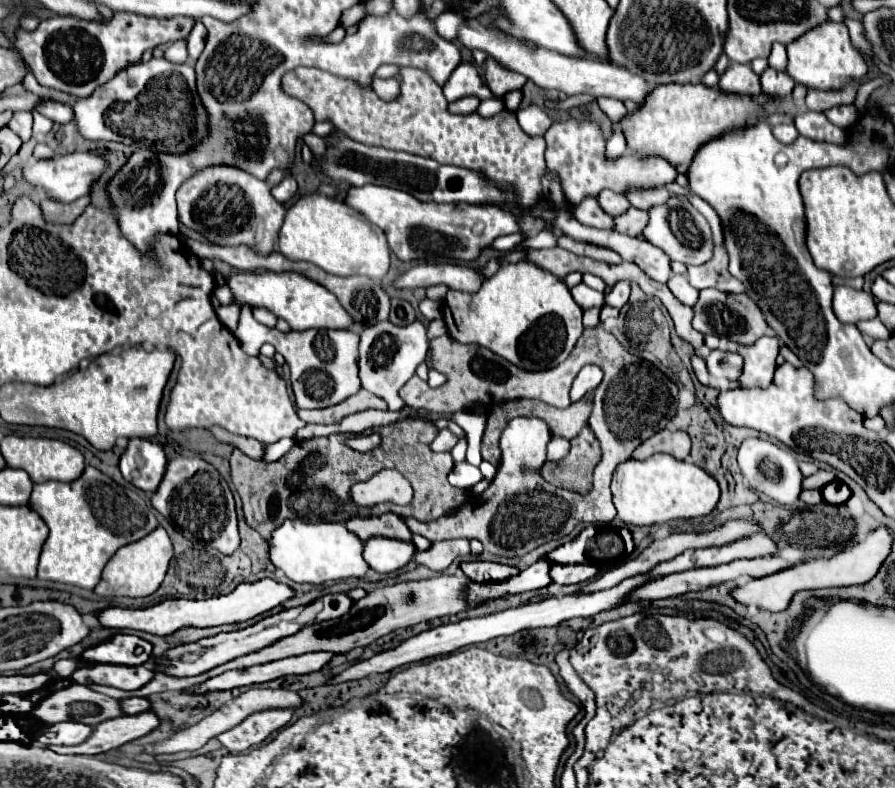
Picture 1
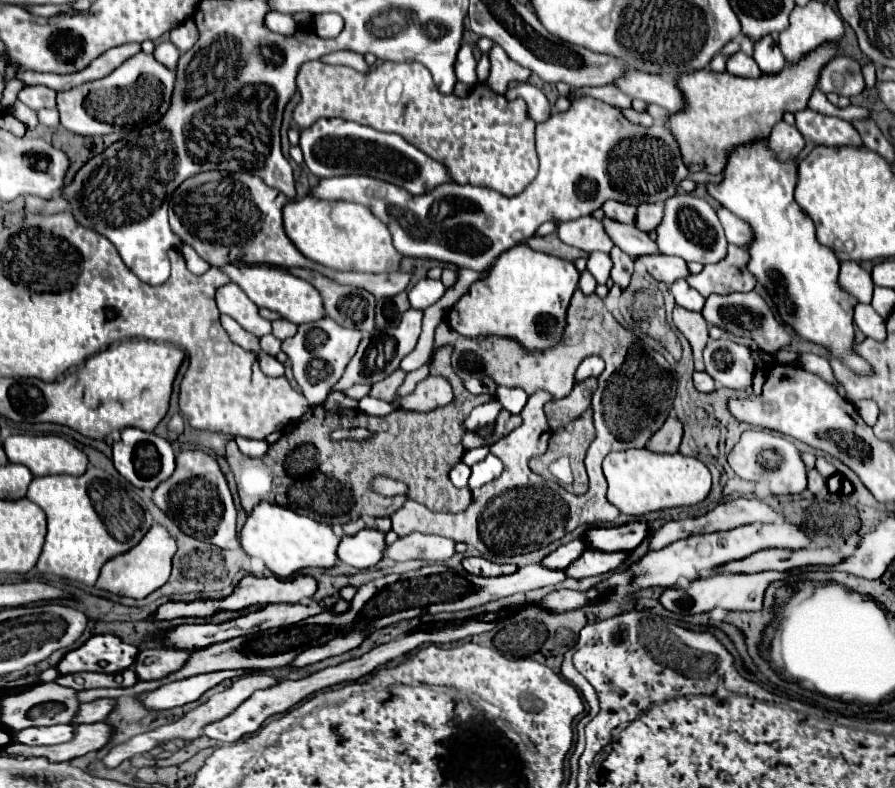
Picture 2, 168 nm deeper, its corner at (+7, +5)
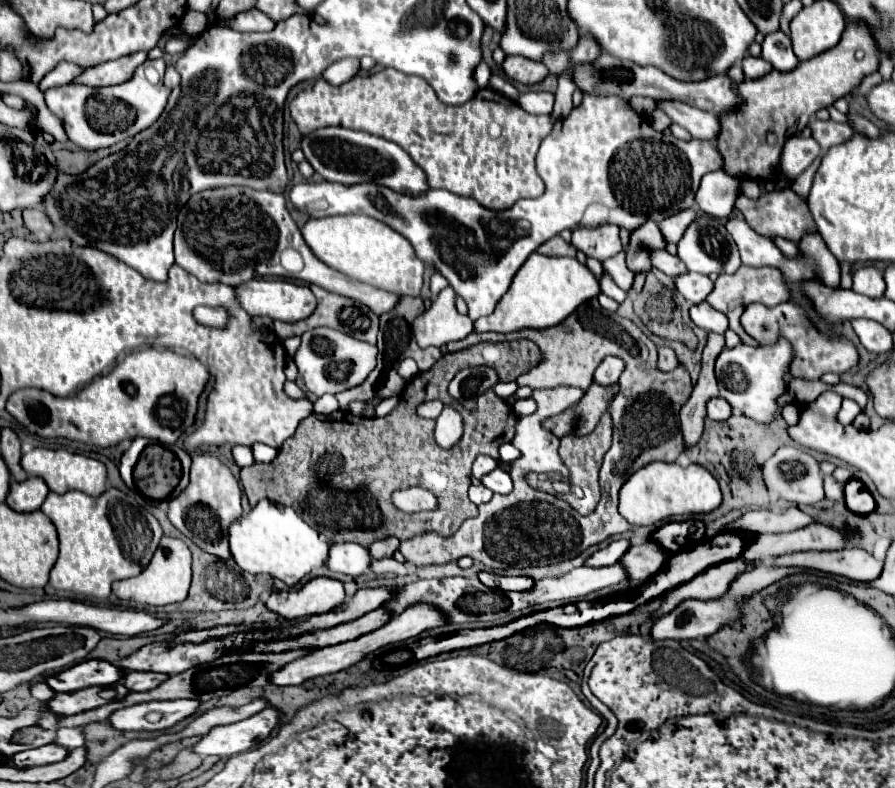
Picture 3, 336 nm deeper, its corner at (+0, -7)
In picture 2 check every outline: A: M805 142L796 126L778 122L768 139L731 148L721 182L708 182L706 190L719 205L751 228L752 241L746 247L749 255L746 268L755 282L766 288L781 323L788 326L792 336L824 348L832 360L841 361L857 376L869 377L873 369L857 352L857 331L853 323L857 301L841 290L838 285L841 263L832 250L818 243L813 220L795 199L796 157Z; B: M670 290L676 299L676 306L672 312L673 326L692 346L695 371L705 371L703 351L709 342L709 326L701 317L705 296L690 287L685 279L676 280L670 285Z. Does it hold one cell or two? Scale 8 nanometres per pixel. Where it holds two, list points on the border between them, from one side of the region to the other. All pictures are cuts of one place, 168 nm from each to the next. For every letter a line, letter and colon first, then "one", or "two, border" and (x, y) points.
A: two, border (767, 139), (767, 144), (779, 157), (795, 157)
B: two, border (676, 305), (682, 305), (700, 313)

